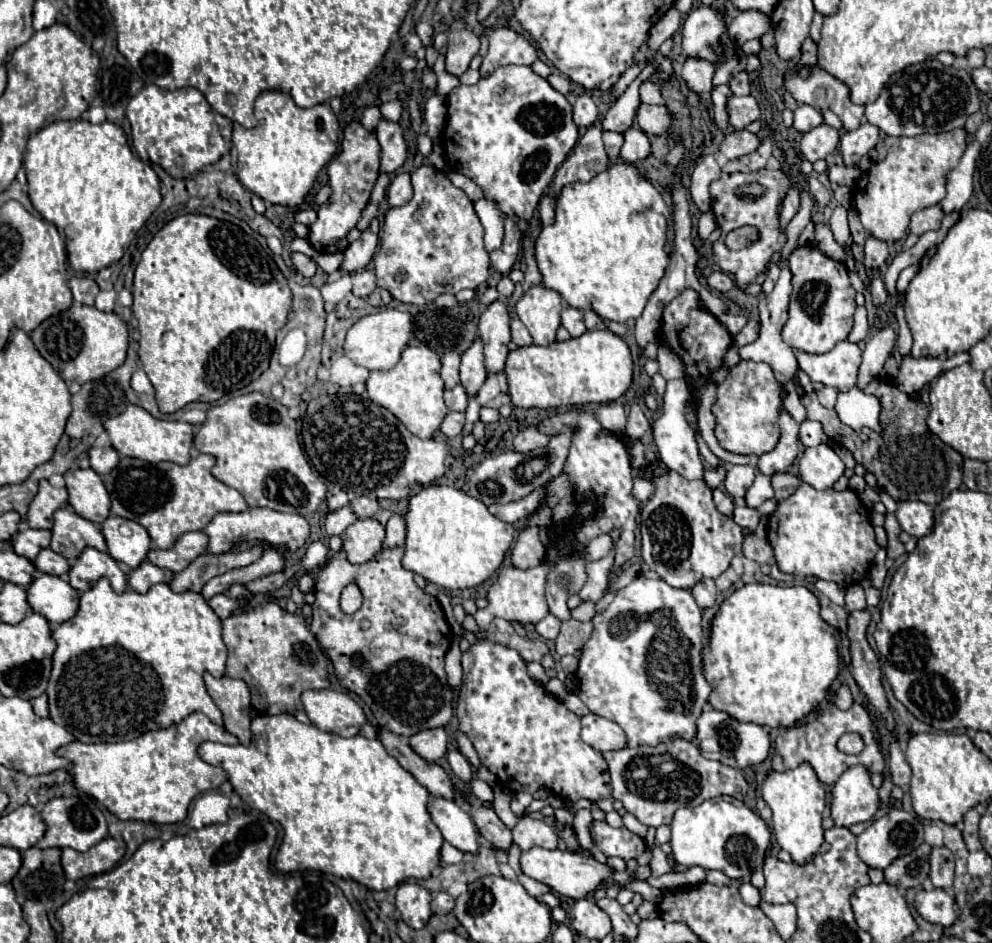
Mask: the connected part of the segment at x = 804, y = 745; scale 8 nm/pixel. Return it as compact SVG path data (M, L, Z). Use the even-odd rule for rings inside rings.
M828 702L828 708L822 710L820 716L814 718L812 722L808 722L804 726L792 726L792 728L782 730L776 738L776 752L784 758L786 768L796 768L800 762L808 762L814 768L814 772L818 774L818 780L822 784L834 784L836 778L840 778L840 774L844 770L848 770L850 766L856 766L856 764L868 766L870 774L878 774L884 770L884 758L880 754L878 742L874 740L870 714L866 712L866 708L862 704L856 704L856 702L848 710L840 710L832 702ZM844 732L860 732L864 738L864 744L866 744L864 752L860 752L858 756L842 754L836 748L836 742Z

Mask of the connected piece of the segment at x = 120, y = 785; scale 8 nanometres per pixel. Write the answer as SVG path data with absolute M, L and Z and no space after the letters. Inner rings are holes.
M192 712L178 724L146 732L130 742L82 744L74 740L58 748L56 754L70 760L74 786L96 798L120 820L174 824L186 818L186 808L198 794L216 790L228 780L224 770L200 760L198 746L206 740L238 744L234 734L216 726L202 712Z

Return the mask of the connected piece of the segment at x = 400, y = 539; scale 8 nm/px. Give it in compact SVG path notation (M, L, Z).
M392 514L392 518L386 524L386 538L384 546L394 548L394 546L404 546L404 516Z

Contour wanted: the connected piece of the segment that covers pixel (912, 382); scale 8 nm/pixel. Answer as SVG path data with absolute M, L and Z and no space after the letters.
M960 352L954 354L946 360L940 358L930 358L930 356L922 356L922 358L914 358L914 356L904 356L902 364L898 368L896 374L896 386L906 392L906 394L914 394L918 392L924 384L928 384L930 380L934 380L940 372L946 372L954 366L960 366L964 362L972 362L968 352Z

